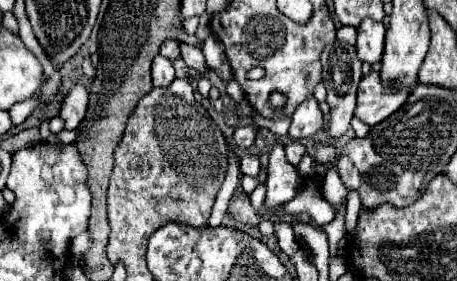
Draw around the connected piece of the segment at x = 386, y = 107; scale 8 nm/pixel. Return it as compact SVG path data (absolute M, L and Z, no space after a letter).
M379 64L373 66L373 72L369 76L363 76L359 90L357 90L357 110L355 116L363 120L367 126L375 126L383 122L387 116L399 110L399 106L407 100L409 90L393 90L383 88L379 78Z

